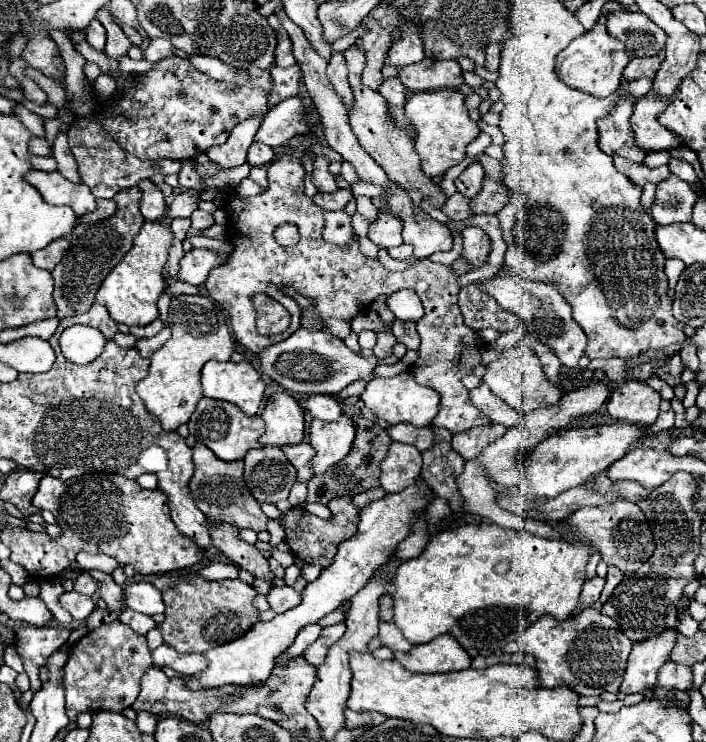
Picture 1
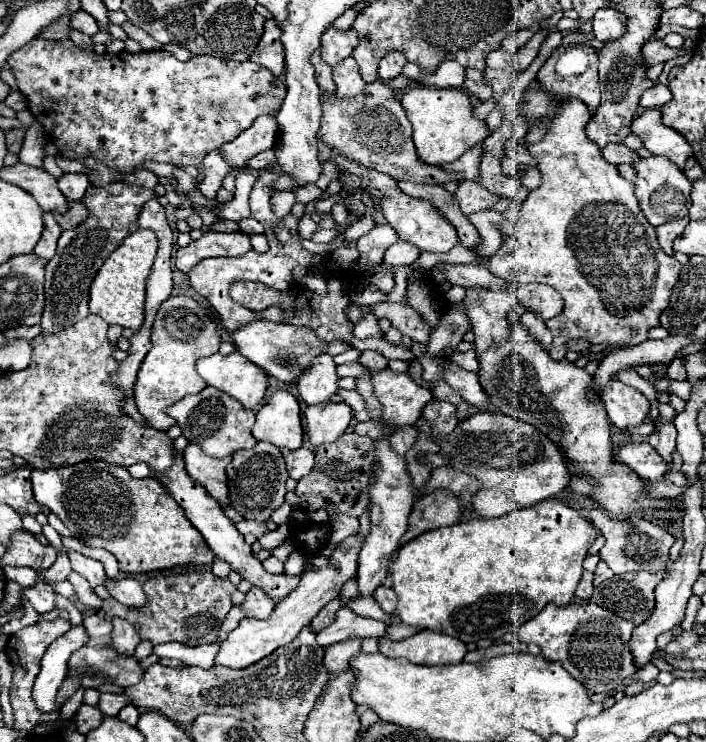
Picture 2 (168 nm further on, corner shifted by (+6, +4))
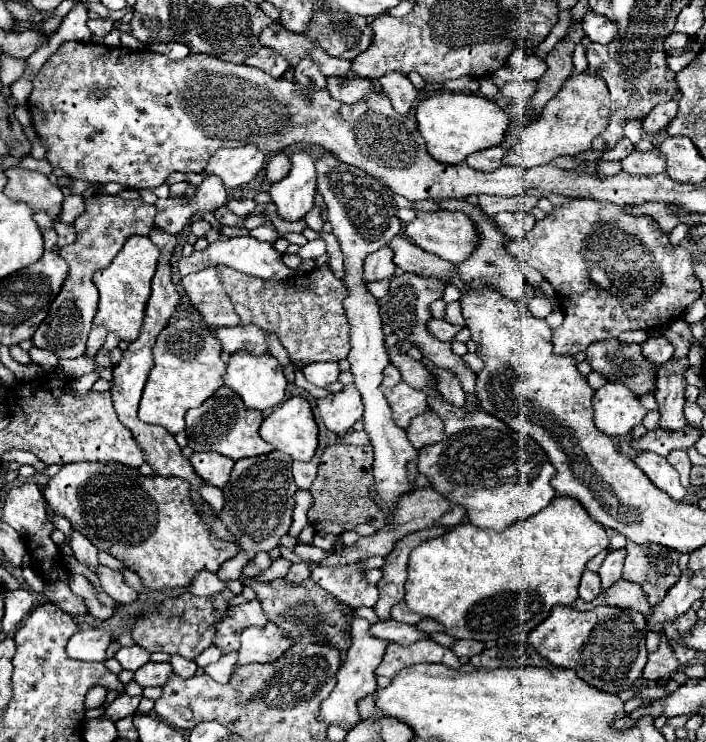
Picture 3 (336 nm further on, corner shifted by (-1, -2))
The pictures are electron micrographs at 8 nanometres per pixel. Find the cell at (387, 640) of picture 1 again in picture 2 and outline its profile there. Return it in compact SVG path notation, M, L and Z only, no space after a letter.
M356 596L352 600L348 600L346 604L350 610L354 610L358 616L366 616L366 618L376 618L376 620L382 620L386 624L392 624L390 616L378 606L378 602L374 600L374 596Z

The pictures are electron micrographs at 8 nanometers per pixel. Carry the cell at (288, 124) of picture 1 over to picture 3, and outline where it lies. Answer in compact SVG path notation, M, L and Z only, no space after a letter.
M247 144L243 148L219 148L211 156L205 174L219 176L227 188L237 188L257 176L267 156L269 154L255 148L255 144Z

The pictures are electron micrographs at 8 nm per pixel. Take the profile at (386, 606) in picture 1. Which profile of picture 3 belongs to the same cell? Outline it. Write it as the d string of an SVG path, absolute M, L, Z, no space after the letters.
M405 602L395 604L395 608L391 610L391 618L393 618L393 620L397 620L397 622L405 622L405 624L415 624L415 622L419 622L419 620L421 620L421 616L413 614L413 612L407 608L407 604L405 604Z

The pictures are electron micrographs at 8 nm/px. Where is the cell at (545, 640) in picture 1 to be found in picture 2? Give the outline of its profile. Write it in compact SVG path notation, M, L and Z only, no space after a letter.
M548 604L544 610L528 620L518 630L518 640L524 644L536 644L542 648L542 654L552 662L562 662L564 668L582 682L590 692L608 692L618 688L628 676L636 672L634 656L630 652L630 636L634 624L612 614L598 604L578 604L568 606Z

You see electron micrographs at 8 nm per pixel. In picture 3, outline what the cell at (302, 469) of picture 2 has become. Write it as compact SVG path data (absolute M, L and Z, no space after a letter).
M313 460L293 462L293 478L295 478L295 484L299 490L309 490L315 476L317 476L317 464Z

